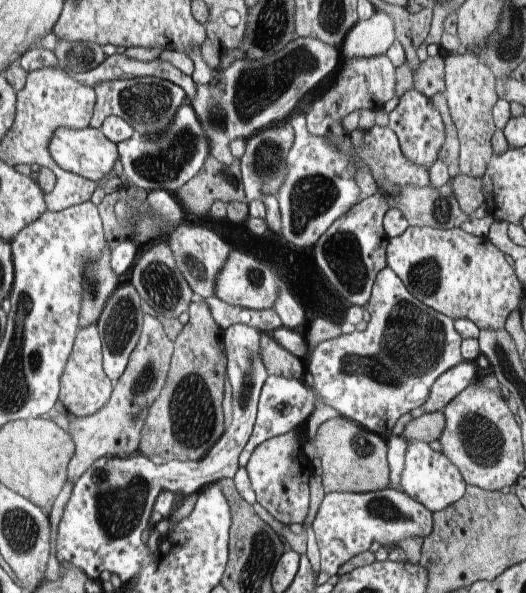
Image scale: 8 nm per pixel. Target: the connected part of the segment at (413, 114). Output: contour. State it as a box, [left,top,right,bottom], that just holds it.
[389,89,446,169]

